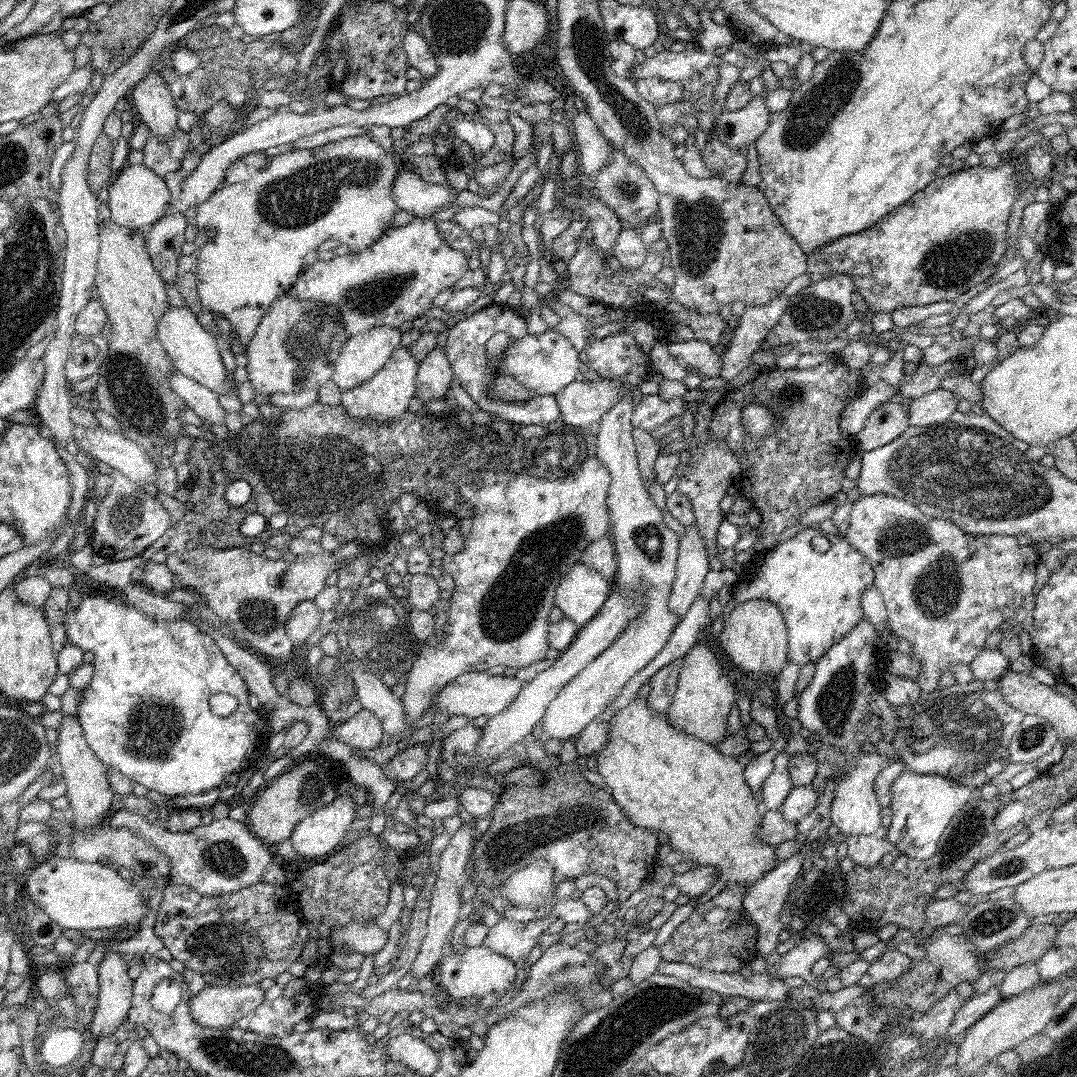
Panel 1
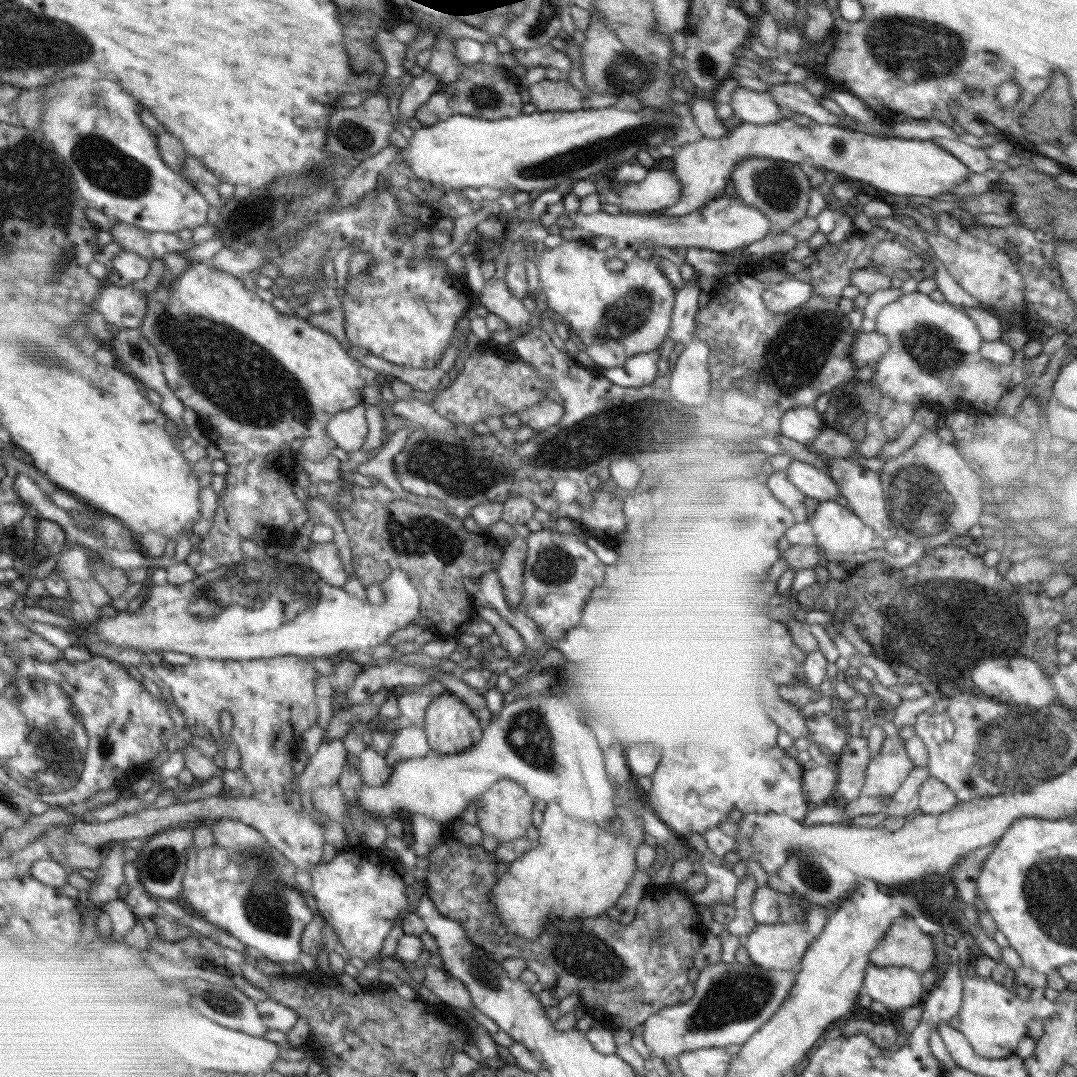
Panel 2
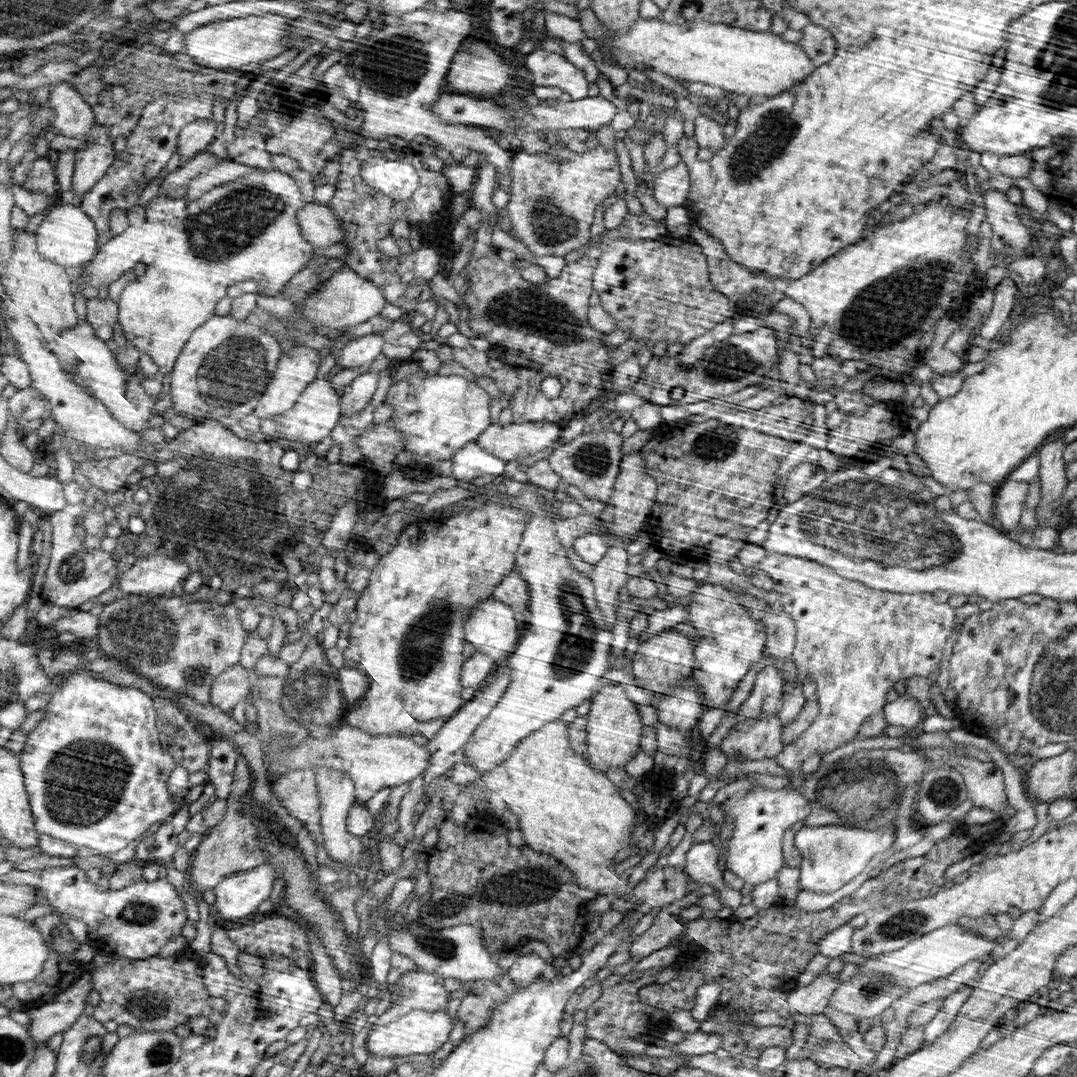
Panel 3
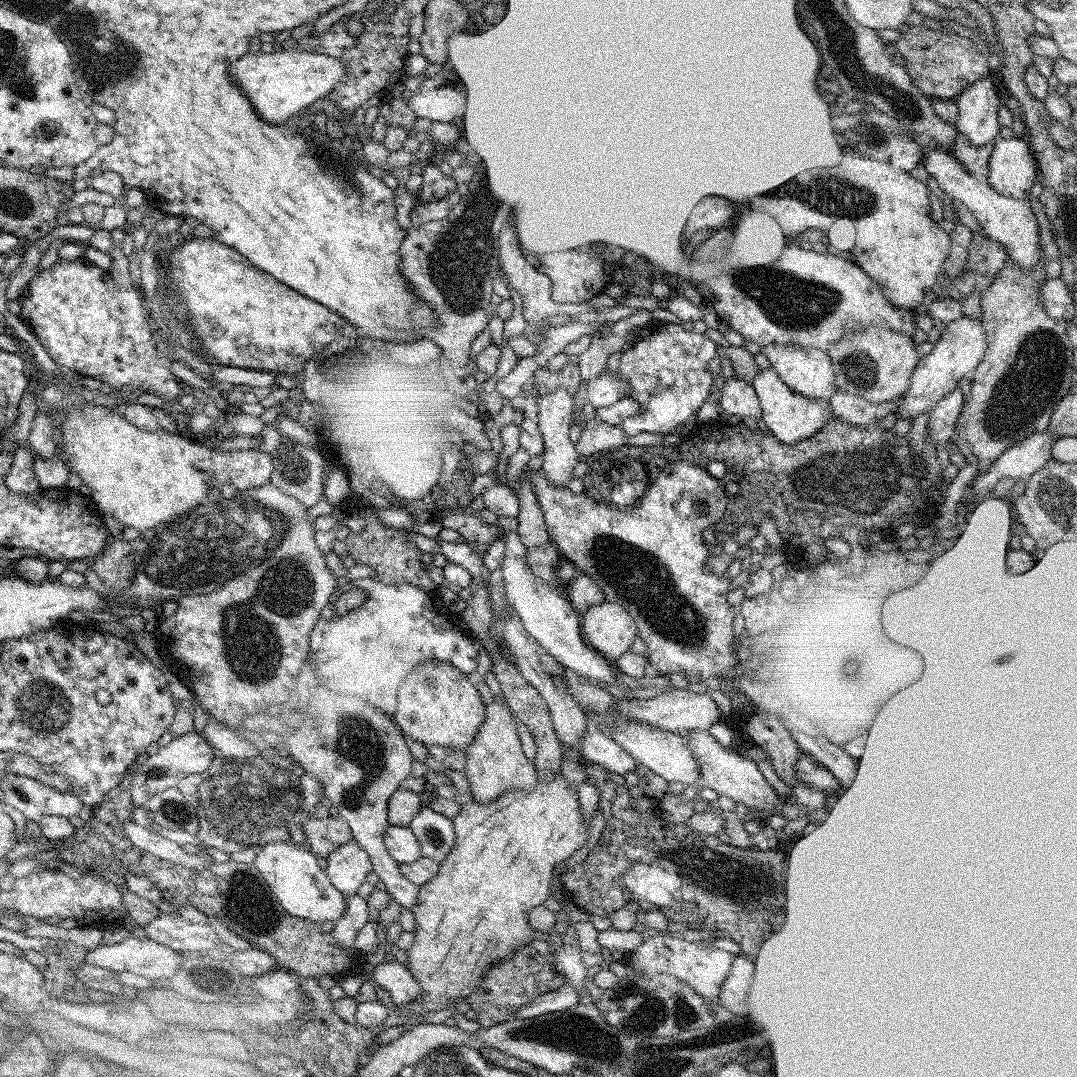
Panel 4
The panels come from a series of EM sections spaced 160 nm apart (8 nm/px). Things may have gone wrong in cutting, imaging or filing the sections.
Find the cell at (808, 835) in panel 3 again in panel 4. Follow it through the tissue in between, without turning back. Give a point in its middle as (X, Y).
(302, 890)

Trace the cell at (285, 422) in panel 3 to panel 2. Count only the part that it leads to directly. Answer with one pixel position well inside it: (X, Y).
(835, 530)

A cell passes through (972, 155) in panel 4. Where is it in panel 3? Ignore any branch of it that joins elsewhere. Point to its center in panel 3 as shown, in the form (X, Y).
(92, 163)

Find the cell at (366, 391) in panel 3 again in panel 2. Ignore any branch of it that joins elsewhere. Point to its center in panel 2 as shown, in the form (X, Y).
(791, 498)

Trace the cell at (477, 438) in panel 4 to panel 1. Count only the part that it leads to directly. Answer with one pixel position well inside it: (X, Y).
(756, 322)

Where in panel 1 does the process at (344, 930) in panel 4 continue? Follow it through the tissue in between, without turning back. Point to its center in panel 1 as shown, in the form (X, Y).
(867, 851)

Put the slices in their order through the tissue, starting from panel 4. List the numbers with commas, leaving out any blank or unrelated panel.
4, 1, 3, 2

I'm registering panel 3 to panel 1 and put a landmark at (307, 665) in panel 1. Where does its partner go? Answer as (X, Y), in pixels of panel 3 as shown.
(242, 727)

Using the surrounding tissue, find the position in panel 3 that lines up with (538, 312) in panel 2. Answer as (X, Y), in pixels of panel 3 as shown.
(630, 206)

